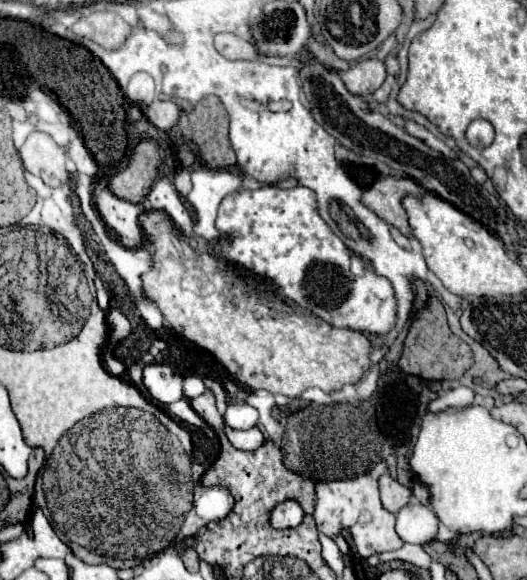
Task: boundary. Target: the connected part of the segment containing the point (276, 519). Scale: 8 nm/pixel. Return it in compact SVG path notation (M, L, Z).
M296 501L280 503L280 507L272 509L272 525L274 527L298 527L302 523L304 513Z

